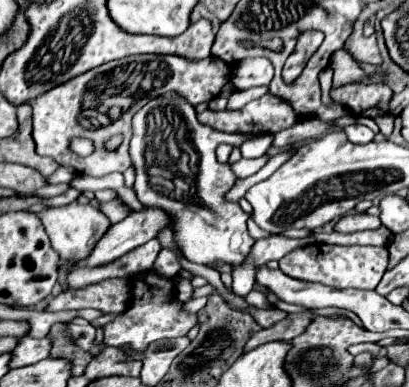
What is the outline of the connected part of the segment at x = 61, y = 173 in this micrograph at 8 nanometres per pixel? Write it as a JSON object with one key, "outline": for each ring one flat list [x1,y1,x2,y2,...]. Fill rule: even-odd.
{"outline":[[59,166,47,180,49,180,49,184,59,184,59,182,71,182,73,180,73,176,75,176,77,172,73,170,73,168,63,168,63,166]]}

